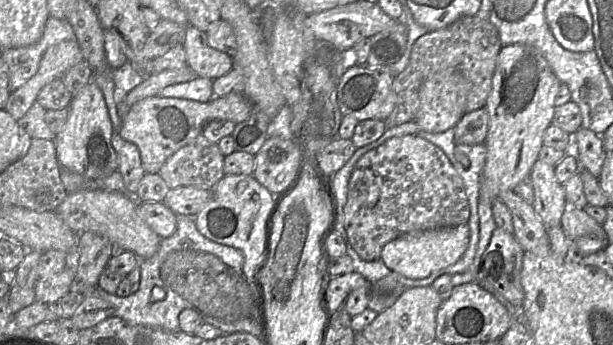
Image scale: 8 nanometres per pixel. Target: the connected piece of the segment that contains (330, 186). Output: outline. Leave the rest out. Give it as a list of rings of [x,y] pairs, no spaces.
[[[378,140],[361,148],[358,148],[350,160],[337,172],[329,175],[327,181],[323,181],[331,197],[333,219],[339,219],[340,210],[343,210],[347,201],[348,183],[357,161],[368,151],[383,144]]]

